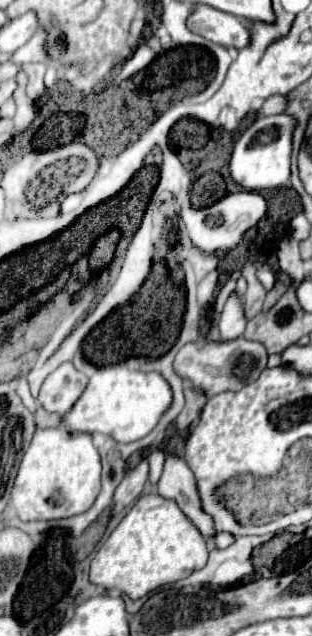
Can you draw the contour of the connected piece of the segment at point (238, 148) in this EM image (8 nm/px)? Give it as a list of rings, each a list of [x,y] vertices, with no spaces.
[[[284,114],[258,118],[234,144],[230,158],[232,178],[246,190],[268,190],[284,186],[290,178],[290,138],[292,138],[292,118]]]

